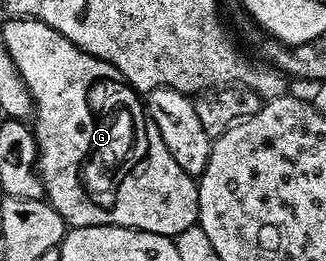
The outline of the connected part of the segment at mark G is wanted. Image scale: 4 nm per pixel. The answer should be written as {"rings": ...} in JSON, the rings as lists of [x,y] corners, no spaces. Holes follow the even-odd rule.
{"rings":[[[55,41],[59,43],[23,43],[17,47],[17,62],[19,72],[25,81],[25,85],[31,94],[33,104],[33,130],[35,133],[35,146],[37,148],[37,159],[41,164],[41,174],[43,176],[43,194],[47,202],[61,213],[64,223],[68,228],[72,227],[92,227],[93,225],[113,225],[114,227],[132,227],[134,231],[144,231],[145,233],[157,233],[168,237],[179,237],[182,231],[187,231],[190,227],[196,226],[199,217],[199,185],[196,176],[190,175],[186,171],[184,164],[178,159],[174,159],[165,147],[161,139],[157,125],[147,114],[144,100],[131,87],[119,83],[125,79],[124,72],[118,71],[112,63],[106,63],[103,59],[98,59],[96,55],[90,55],[88,51],[82,51],[76,43],[66,41]],[[59,159],[67,163],[72,159],[75,163],[84,163],[87,168],[83,171],[83,176],[78,179],[75,175],[59,175]]]}

